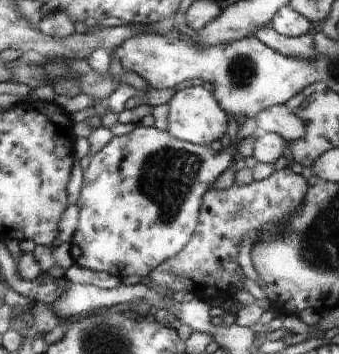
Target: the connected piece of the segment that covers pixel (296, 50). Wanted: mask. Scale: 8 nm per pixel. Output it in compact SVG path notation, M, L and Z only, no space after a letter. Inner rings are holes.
M269 25L260 27L254 33L254 36L257 37L261 43L267 45L267 47L287 57L300 60L313 60L318 55L314 44L313 32L307 32L297 37L289 37L277 33L277 31Z

